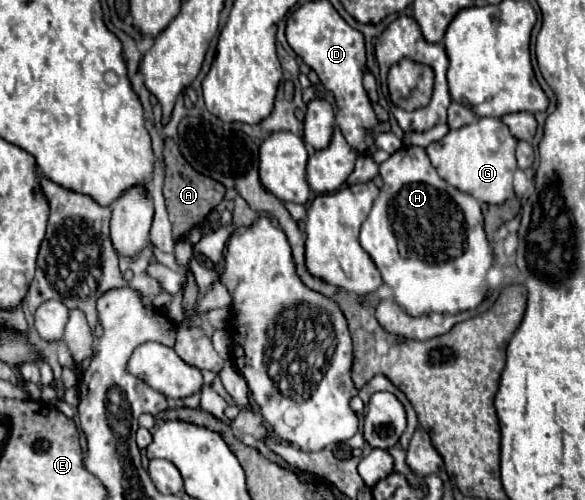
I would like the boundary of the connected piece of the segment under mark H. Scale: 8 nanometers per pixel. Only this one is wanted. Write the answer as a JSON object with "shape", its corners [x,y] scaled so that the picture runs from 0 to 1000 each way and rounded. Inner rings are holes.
{"shape":[[[689,292],[672,304],[648,332],[648,348],[655,356],[655,376],[631,436],[617,452],[614,480],[644,528],[655,564],[672,576],[672,600],[679,600],[692,624],[706,624],[706,632],[733,624],[781,628],[815,616],[832,588],[832,540],[843,532],[843,504],[826,460],[819,404],[750,356],[726,296],[716,292]]]}

